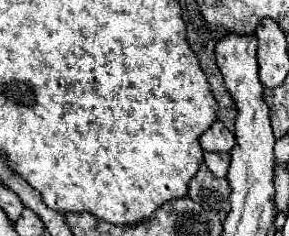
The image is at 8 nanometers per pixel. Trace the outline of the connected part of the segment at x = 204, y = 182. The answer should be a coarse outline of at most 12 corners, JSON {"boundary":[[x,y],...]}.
{"boundary":[[204,164],[190,180],[188,196],[218,212],[230,212],[230,184]]}

